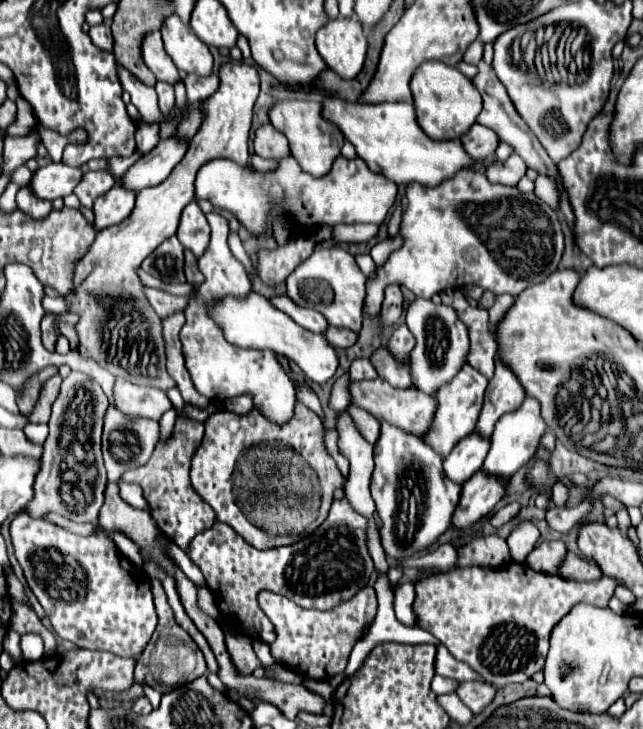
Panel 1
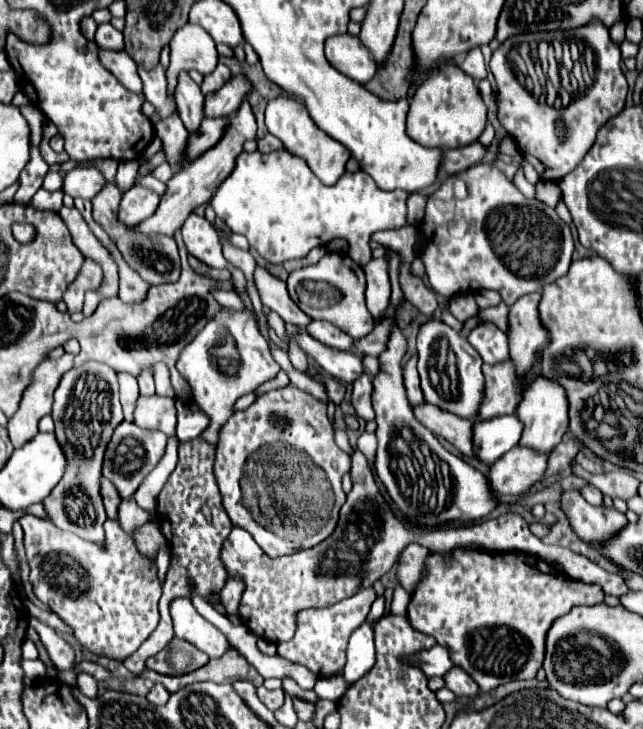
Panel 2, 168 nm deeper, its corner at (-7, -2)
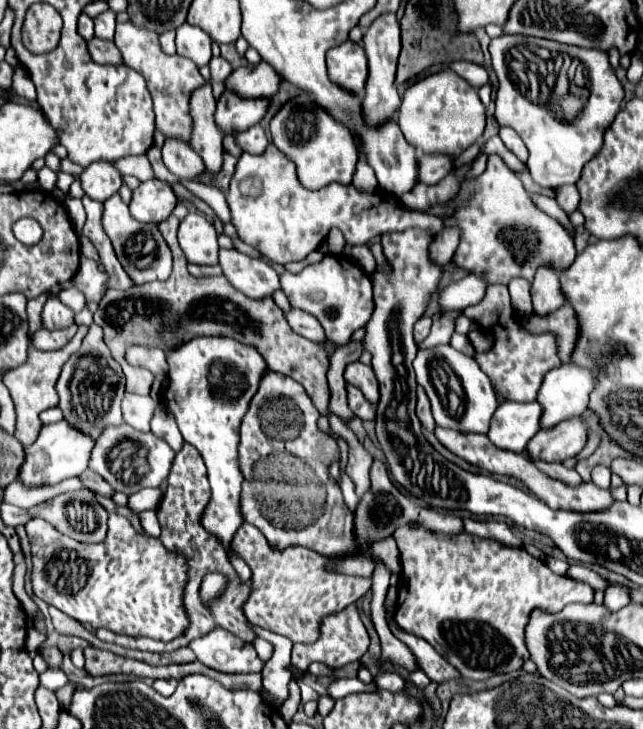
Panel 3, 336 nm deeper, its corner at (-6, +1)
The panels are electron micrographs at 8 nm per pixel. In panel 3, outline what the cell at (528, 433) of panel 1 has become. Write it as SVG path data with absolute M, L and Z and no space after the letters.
M564 363L548 371L536 399L542 405L540 427L550 429L566 419L580 417L586 411L592 387L592 373L584 367Z

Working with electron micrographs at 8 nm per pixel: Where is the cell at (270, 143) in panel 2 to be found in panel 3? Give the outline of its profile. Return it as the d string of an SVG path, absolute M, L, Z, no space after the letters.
M254 125L254 127L250 127L250 129L244 131L244 133L236 133L236 141L238 141L238 145L240 145L244 151L254 153L254 155L260 153L260 151L264 151L266 145L268 145L266 133L264 133L264 129L262 129L260 125Z

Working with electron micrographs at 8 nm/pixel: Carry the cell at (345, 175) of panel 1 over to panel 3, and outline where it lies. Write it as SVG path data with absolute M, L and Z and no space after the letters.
M270 143L260 155L242 153L226 201L238 237L260 251L264 259L282 265L288 261L300 261L310 251L318 249L334 225L340 227L350 245L362 245L382 233L404 231L405 227L430 229L432 235L444 229L436 215L410 211L400 199L386 191L362 191L352 183L330 183L320 191L304 189L296 175L296 165L274 143Z

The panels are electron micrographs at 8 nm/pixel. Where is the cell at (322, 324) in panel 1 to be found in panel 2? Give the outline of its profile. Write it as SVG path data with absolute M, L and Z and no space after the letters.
M263 266L255 268L253 280L255 280L255 288L257 288L259 298L265 308L277 312L285 322L293 322L301 328L305 328L309 324L307 314L303 310L299 310L299 306L289 298L289 292L287 292L287 286L283 280L273 276Z

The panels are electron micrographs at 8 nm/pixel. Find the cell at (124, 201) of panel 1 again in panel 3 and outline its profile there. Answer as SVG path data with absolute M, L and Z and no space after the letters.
M160 179L144 181L132 191L130 213L136 221L160 223L176 207L176 195L172 187Z

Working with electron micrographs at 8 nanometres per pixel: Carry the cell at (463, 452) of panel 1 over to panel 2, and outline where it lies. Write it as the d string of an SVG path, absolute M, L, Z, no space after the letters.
M515 414L477 422L473 426L473 450L477 458L483 464L491 466L505 452L519 444L521 430L523 430L521 420Z

